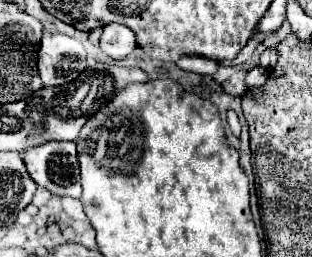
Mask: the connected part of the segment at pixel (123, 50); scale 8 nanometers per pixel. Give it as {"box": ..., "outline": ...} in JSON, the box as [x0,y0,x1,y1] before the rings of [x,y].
{"box":[100,24,138,58],"outline":[[[106,24],[102,38],[100,38],[100,48],[110,56],[110,58],[126,58],[132,54],[138,44],[136,44],[136,34],[134,30],[128,30],[128,26],[122,24]]]}

